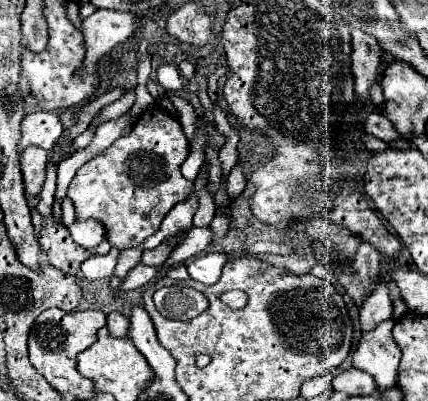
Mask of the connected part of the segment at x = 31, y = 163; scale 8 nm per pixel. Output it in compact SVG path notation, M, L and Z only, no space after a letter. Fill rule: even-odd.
M25 148L21 154L21 172L23 172L23 184L25 184L25 196L33 200L43 186L45 180L45 166L47 166L49 154L43 148Z

